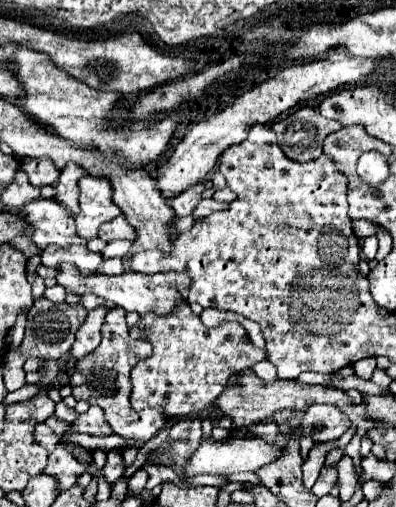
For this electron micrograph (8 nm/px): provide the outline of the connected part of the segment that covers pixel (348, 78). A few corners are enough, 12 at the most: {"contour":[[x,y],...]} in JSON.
{"contour":[[329,50],[293,64],[183,134],[155,170],[161,196],[205,178],[249,126],[369,76],[379,60]]}

